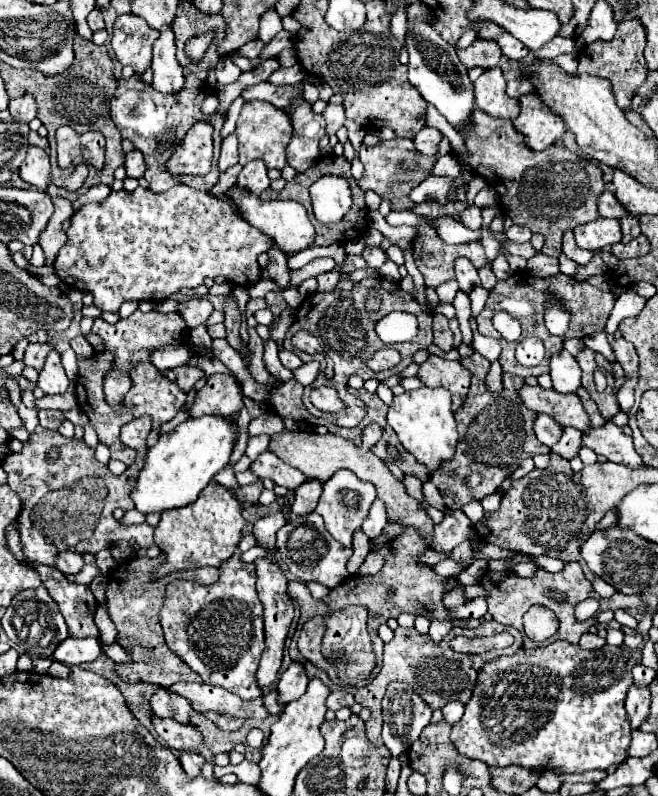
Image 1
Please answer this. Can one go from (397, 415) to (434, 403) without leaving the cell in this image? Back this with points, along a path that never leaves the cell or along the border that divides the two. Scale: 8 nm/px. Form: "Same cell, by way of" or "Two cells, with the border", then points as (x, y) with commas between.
Same cell, by way of (414, 425)

